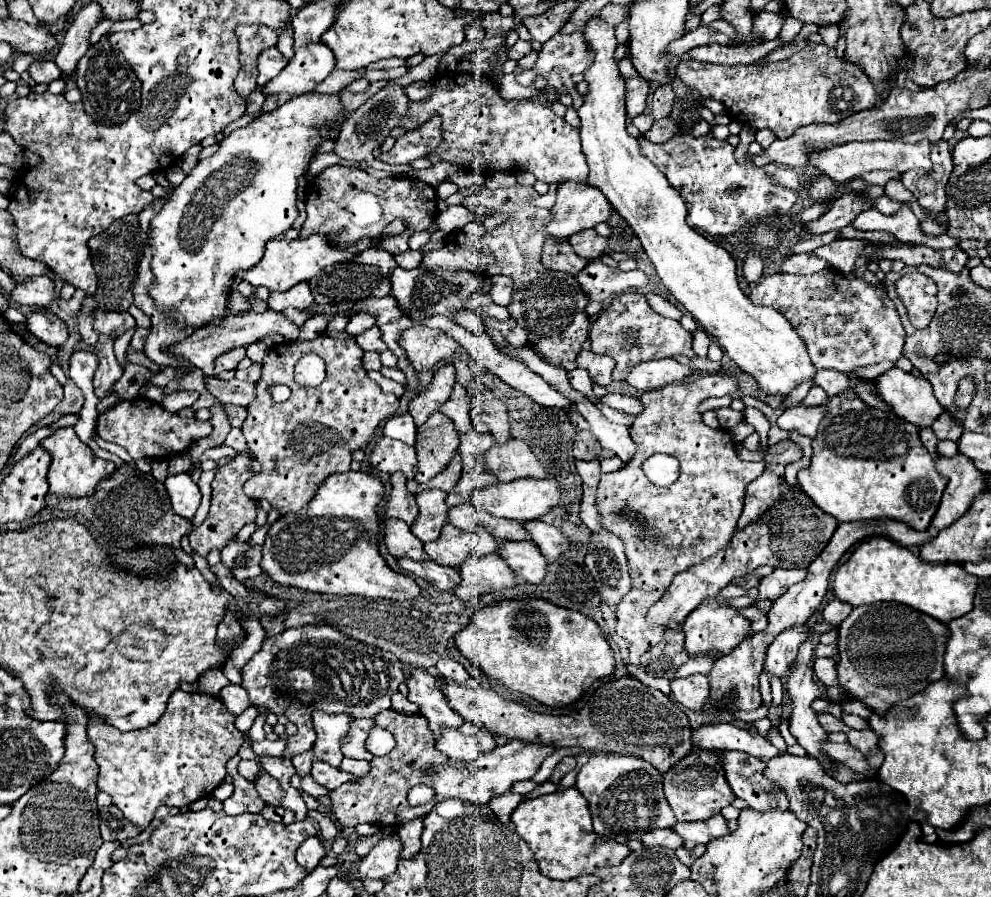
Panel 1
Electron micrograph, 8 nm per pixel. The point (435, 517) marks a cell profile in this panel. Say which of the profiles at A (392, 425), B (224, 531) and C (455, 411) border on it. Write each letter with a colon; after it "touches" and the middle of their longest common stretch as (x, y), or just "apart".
A: apart
B: apart
C: apart

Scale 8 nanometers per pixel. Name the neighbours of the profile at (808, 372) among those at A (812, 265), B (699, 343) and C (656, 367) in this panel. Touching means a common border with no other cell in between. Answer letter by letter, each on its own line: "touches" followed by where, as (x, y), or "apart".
A: apart
B: touches (706, 332)
C: apart

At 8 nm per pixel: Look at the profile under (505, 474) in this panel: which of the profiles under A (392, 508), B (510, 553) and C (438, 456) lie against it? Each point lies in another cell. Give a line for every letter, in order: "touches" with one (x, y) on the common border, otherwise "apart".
A: apart
B: apart
C: apart

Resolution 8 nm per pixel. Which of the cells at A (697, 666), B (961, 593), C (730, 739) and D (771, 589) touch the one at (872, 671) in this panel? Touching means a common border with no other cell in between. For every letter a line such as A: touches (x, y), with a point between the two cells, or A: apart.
A: apart
B: touches (925, 613)
C: apart
D: apart

